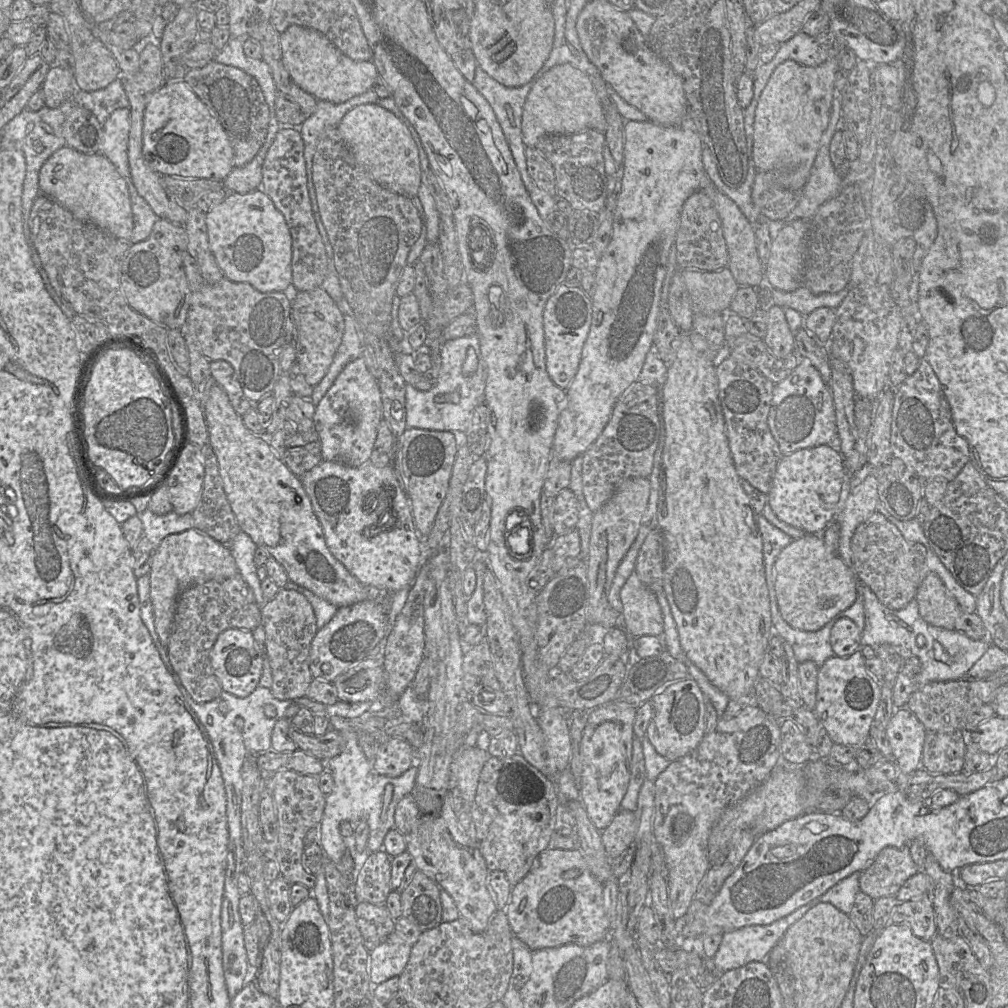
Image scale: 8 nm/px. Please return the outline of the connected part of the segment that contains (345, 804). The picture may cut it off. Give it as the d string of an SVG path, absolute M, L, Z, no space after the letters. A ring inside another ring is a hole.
M338 716L330 717L330 727L342 733L346 747L342 753L325 761L325 771L331 773L334 784L331 792L325 798L318 840L326 857L335 865L341 862L347 850L340 834L340 825L343 821L350 823L365 821L370 830L367 851L373 853L383 849L384 837L389 830L395 828L396 806L403 797L412 793L418 773L418 767L412 765L398 777L378 774L358 744L358 729L356 729L358 724L356 722L358 721L350 721L348 718Z

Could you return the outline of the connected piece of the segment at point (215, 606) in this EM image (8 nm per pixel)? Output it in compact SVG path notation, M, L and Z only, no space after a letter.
M239 574L192 585L179 595L167 645L168 658L193 700L210 702L223 691L211 663L211 650L218 636L228 629L253 631L260 624L261 608Z

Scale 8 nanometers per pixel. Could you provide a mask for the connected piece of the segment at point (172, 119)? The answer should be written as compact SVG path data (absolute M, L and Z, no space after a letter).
M169 81L153 93L143 118L143 155L161 175L223 181L234 168L229 138L209 108L183 81Z

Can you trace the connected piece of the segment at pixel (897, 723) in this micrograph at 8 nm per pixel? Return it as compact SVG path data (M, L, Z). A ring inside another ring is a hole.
M906 707L896 709L885 733L891 748L891 757L900 775L909 775L921 766L927 731L917 717Z

